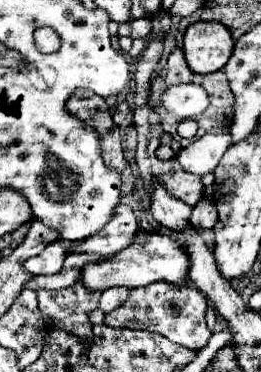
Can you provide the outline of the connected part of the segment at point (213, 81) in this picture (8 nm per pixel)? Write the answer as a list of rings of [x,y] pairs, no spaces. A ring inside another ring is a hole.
[[[223,70],[203,76],[203,80],[199,84],[205,88],[205,92],[209,94],[209,100],[211,100],[207,110],[195,118],[195,122],[199,124],[197,136],[203,136],[211,130],[227,128],[233,122],[235,96],[229,88],[229,80]]]

